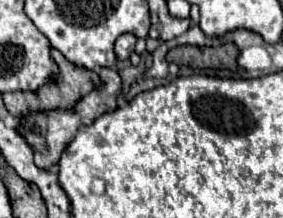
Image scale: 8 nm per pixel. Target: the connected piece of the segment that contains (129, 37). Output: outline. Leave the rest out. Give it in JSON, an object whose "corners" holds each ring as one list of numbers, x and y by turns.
{"corners":[[121,34,115,42,115,54,117,54,117,60,125,60,129,58,129,54,133,52,135,48,135,42,137,38,133,34]]}

